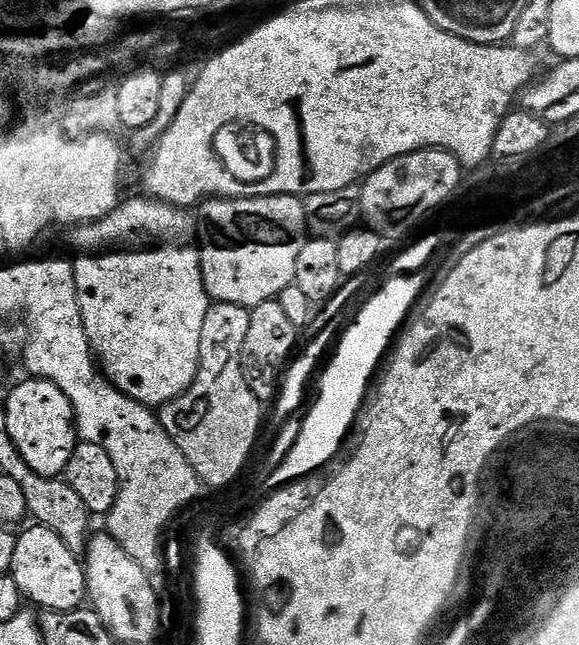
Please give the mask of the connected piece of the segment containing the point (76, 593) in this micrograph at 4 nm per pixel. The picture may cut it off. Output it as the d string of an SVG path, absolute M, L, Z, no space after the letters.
M31 526L16 537L10 571L21 597L37 604L44 612L72 612L85 603L88 583L81 559L72 553L62 538L48 528Z

